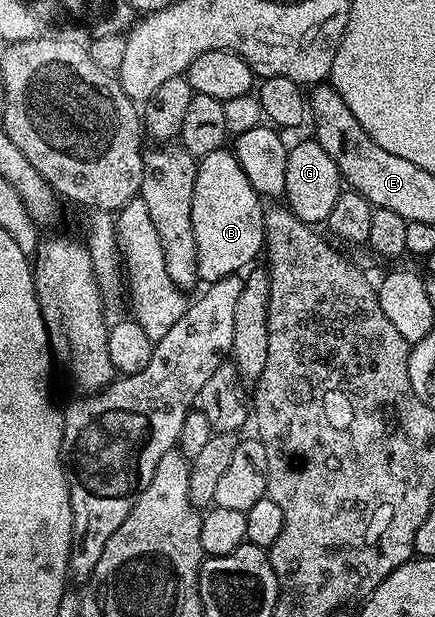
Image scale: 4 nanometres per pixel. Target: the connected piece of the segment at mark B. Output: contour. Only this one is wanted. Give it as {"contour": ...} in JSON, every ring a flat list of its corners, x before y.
{"contour":[[222,148,199,159,195,176,195,196,191,200,191,224,195,228,197,277,202,283,208,284,217,282,220,278,234,277,253,262,251,260,257,253,262,253,265,244,266,207,261,206,261,202,263,203,262,195,257,194,251,186,232,149]]}

